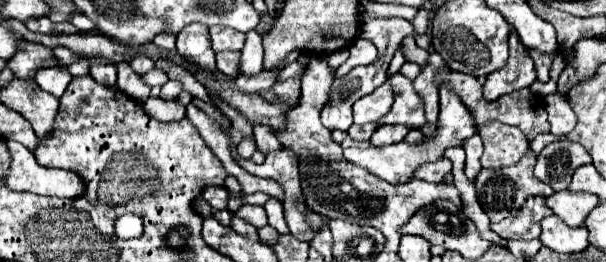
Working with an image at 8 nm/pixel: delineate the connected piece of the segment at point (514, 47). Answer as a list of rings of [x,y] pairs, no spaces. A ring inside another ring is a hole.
[[[510,36],[510,58],[504,68],[492,72],[484,82],[484,98],[494,102],[500,98],[500,94],[510,94],[516,90],[522,90],[530,86],[536,78],[536,70],[532,64],[532,58],[528,56],[528,50],[518,40],[518,36]]]

